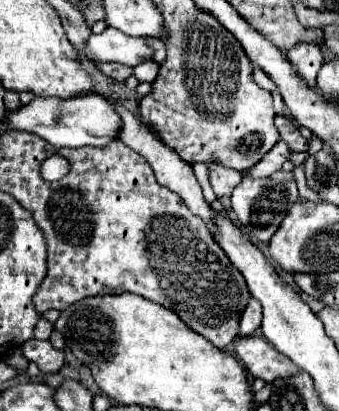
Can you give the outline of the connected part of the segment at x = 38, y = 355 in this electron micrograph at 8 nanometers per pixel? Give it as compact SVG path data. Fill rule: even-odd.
M28 340L24 346L22 346L22 352L24 356L34 362L44 374L46 372L60 372L62 364L64 364L64 354L58 352L48 340L42 342L42 340Z

